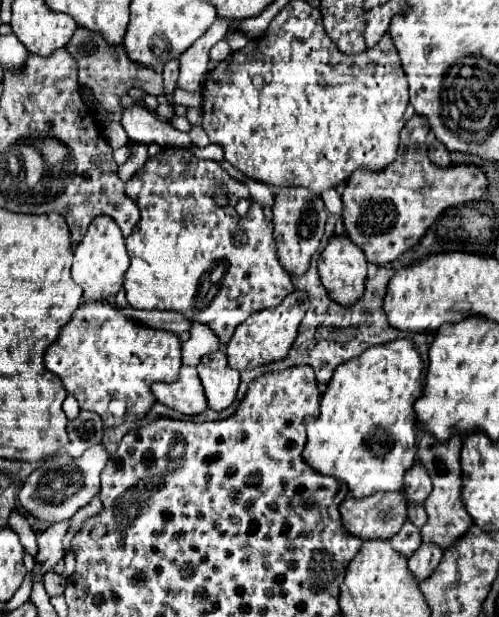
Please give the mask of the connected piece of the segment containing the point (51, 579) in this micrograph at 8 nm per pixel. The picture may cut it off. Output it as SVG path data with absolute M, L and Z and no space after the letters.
M50 571L50 573L48 573L48 577L44 577L44 589L46 589L48 597L54 597L54 595L62 595L62 593L64 593L64 585L66 585L64 577L56 575L54 571Z

